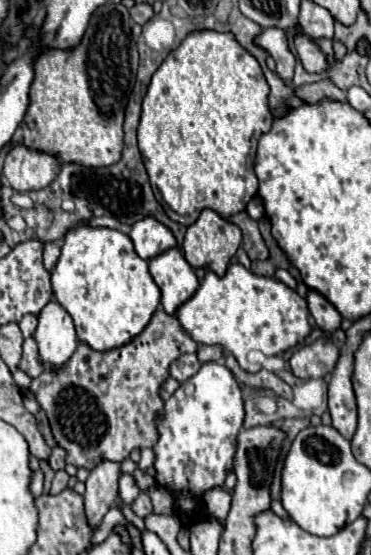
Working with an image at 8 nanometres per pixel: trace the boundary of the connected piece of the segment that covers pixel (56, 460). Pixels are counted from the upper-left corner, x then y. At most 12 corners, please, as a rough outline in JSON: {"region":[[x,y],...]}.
{"region":[[61,446],[53,448],[49,458],[53,470],[65,468],[65,452]]}

